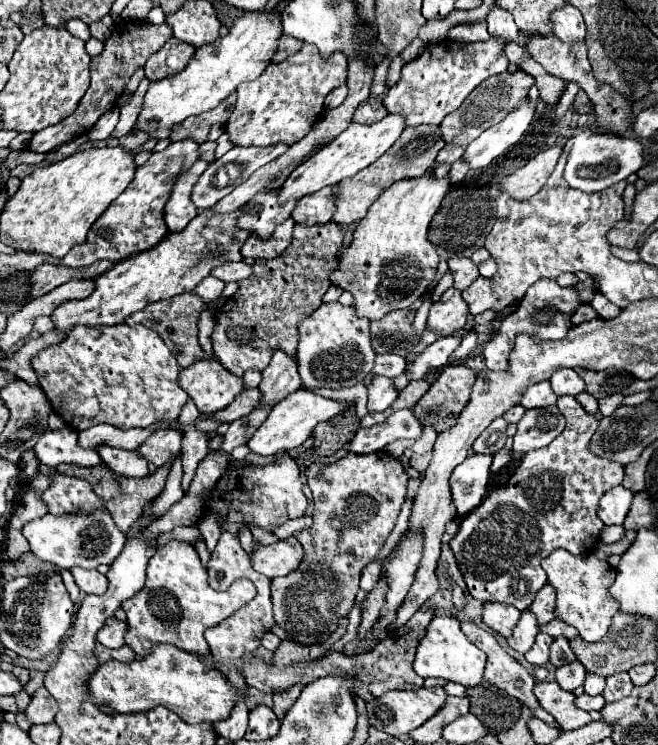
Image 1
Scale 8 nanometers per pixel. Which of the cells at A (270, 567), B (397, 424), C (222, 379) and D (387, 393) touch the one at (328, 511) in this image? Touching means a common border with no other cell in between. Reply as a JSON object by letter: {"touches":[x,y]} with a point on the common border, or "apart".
{"A":{"touches":[299,563]},"B":{"touches":[365,453]},"C":"apart","D":"apart"}

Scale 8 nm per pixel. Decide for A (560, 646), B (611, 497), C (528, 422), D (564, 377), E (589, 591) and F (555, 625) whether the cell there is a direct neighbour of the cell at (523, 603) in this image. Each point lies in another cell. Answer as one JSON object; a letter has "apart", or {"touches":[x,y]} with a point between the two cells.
{"A":"apart","B":{"touches":[599,501]},"C":{"touches":[558,434]},"D":{"touches":[555,392]},"E":{"touches":[554,550]},"F":"apart"}

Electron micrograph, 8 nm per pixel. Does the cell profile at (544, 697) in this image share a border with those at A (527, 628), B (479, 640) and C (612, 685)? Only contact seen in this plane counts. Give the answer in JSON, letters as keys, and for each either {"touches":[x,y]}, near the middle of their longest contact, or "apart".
{"A":"apart","B":{"touches":[541,706]},"C":"apart"}

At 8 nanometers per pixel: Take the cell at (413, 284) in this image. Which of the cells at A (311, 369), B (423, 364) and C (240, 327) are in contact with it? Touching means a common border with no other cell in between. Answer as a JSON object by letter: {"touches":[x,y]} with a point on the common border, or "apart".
{"A":{"touches":[361,315]},"B":"apart","C":{"touches":[335,267]}}

